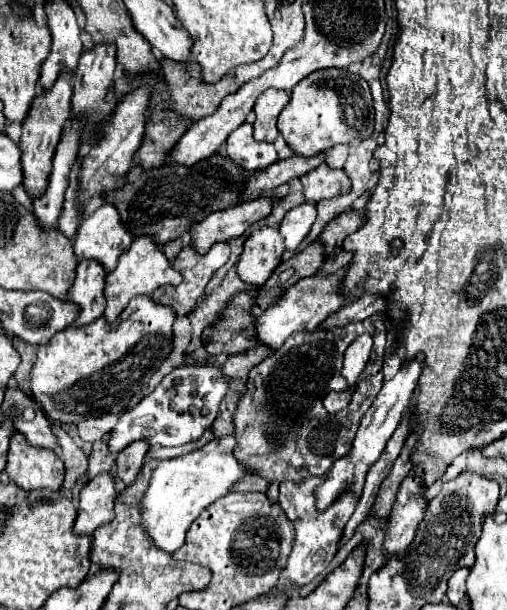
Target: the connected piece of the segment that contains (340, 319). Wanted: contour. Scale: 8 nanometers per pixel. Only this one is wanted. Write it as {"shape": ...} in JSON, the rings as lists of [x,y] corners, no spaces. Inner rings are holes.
{"shape":[[[365,293],[361,299],[357,299],[355,303],[349,303],[345,307],[341,307],[337,313],[333,313],[325,323],[323,327],[325,329],[331,329],[331,327],[341,327],[341,325],[347,325],[347,323],[357,323],[357,321],[363,321],[367,317],[371,317],[373,313],[377,311],[383,311],[389,303],[377,303],[377,295],[369,295]]]}

